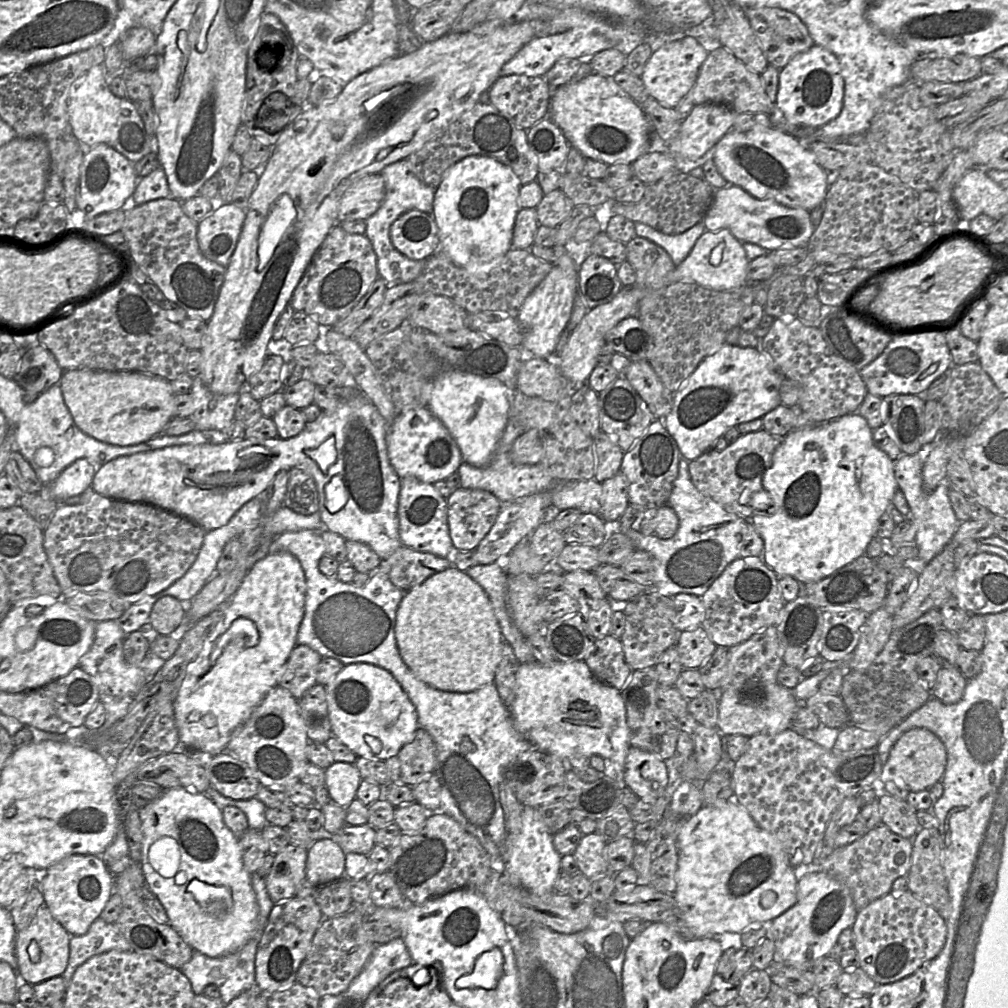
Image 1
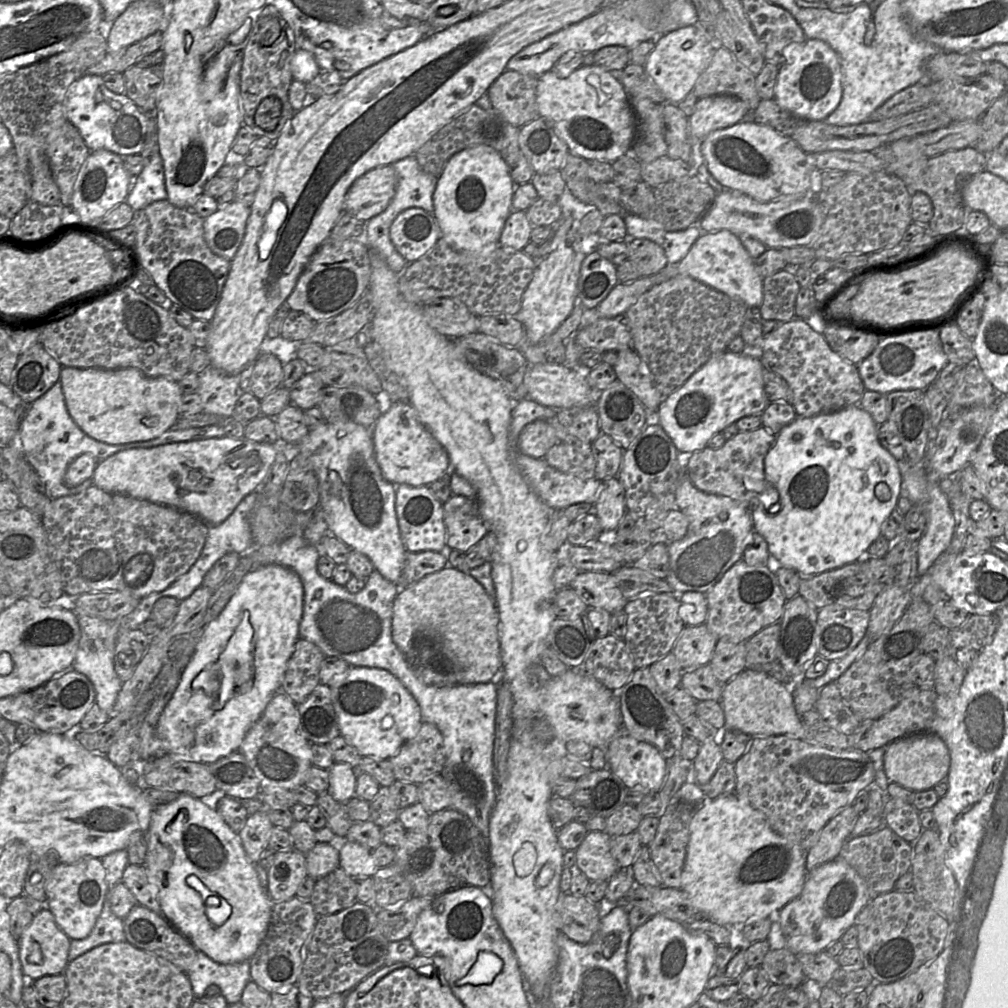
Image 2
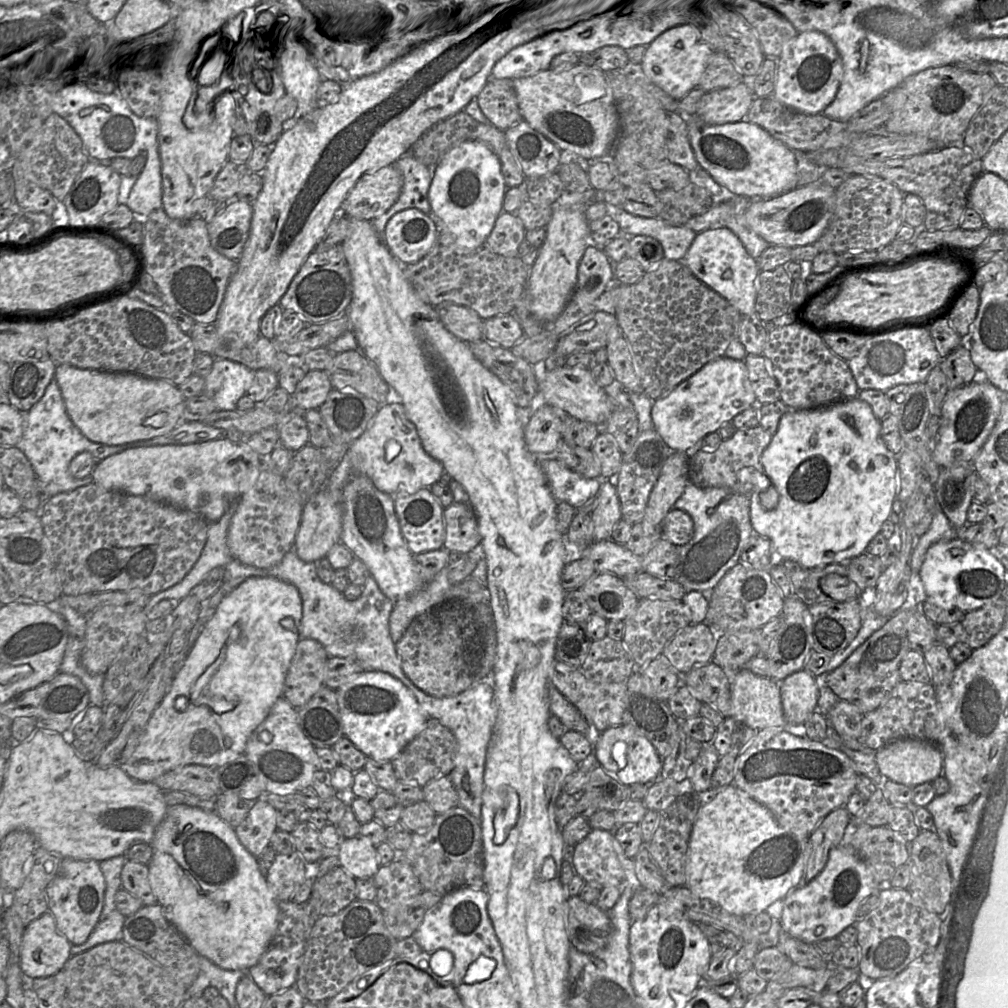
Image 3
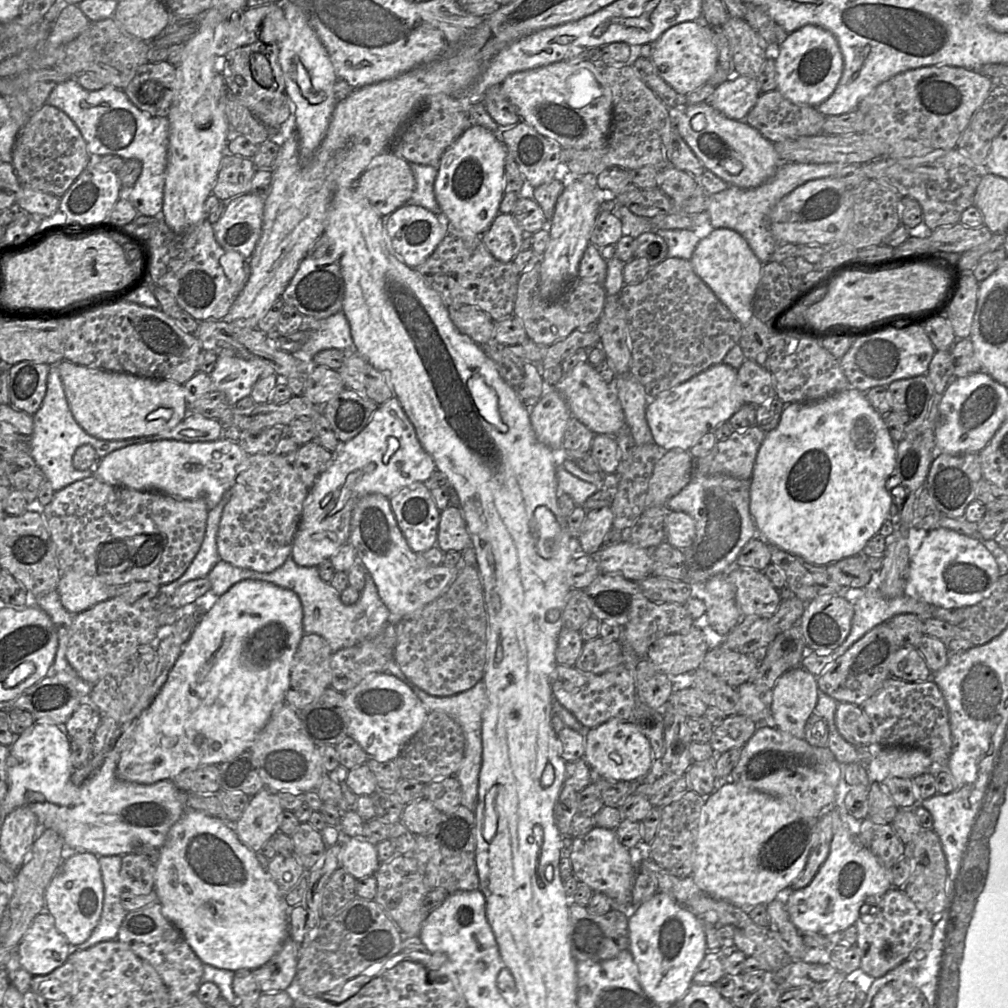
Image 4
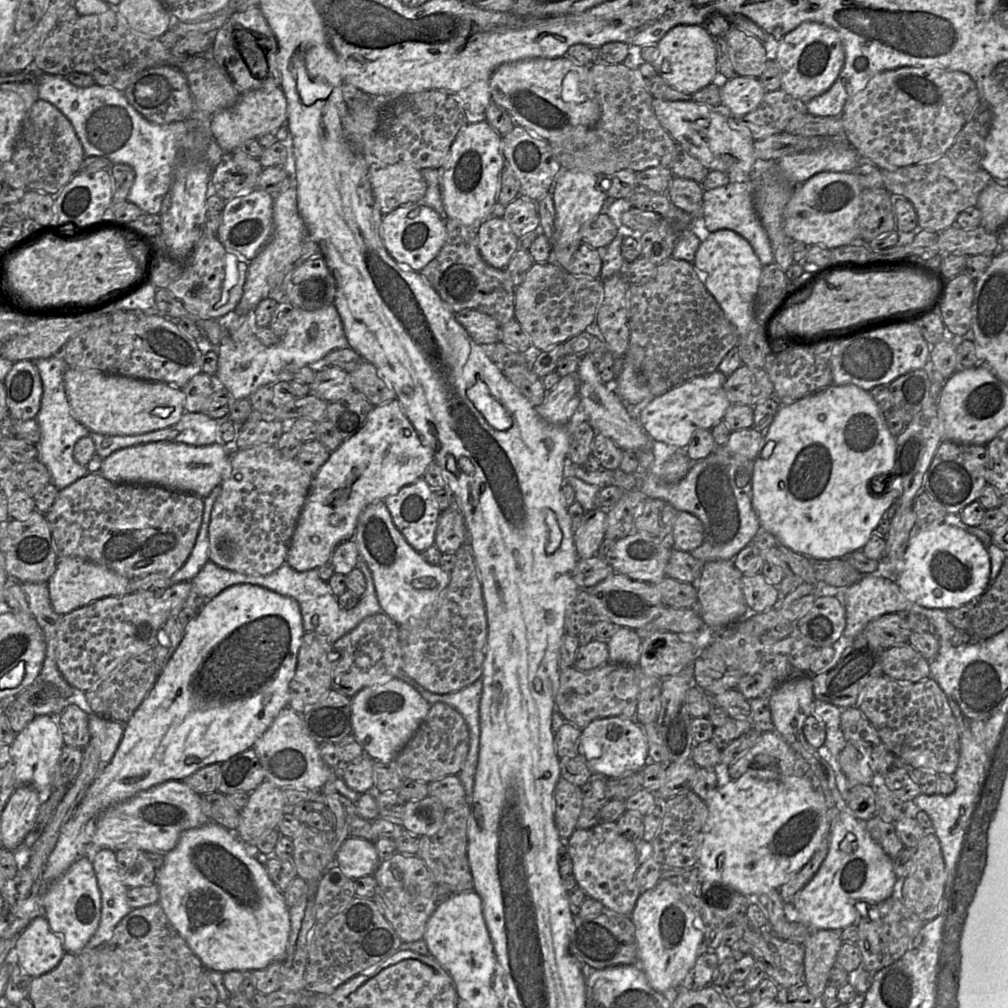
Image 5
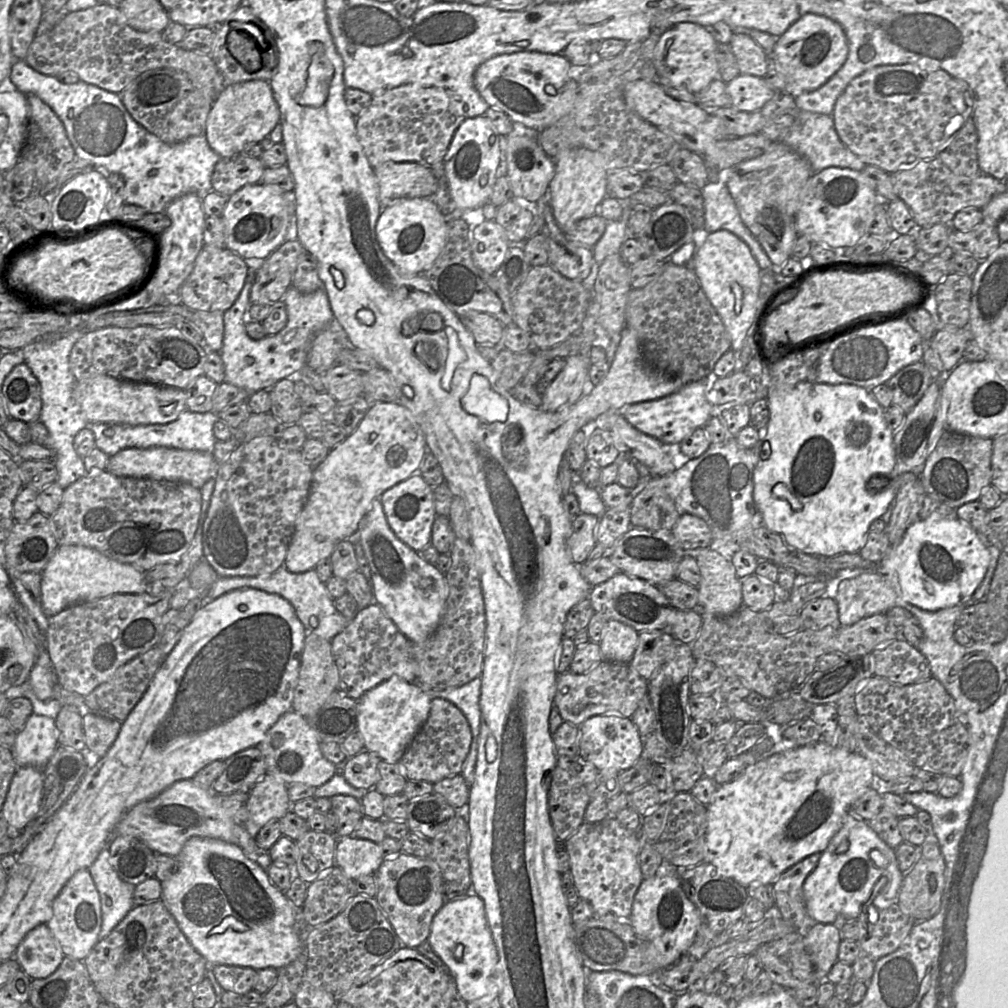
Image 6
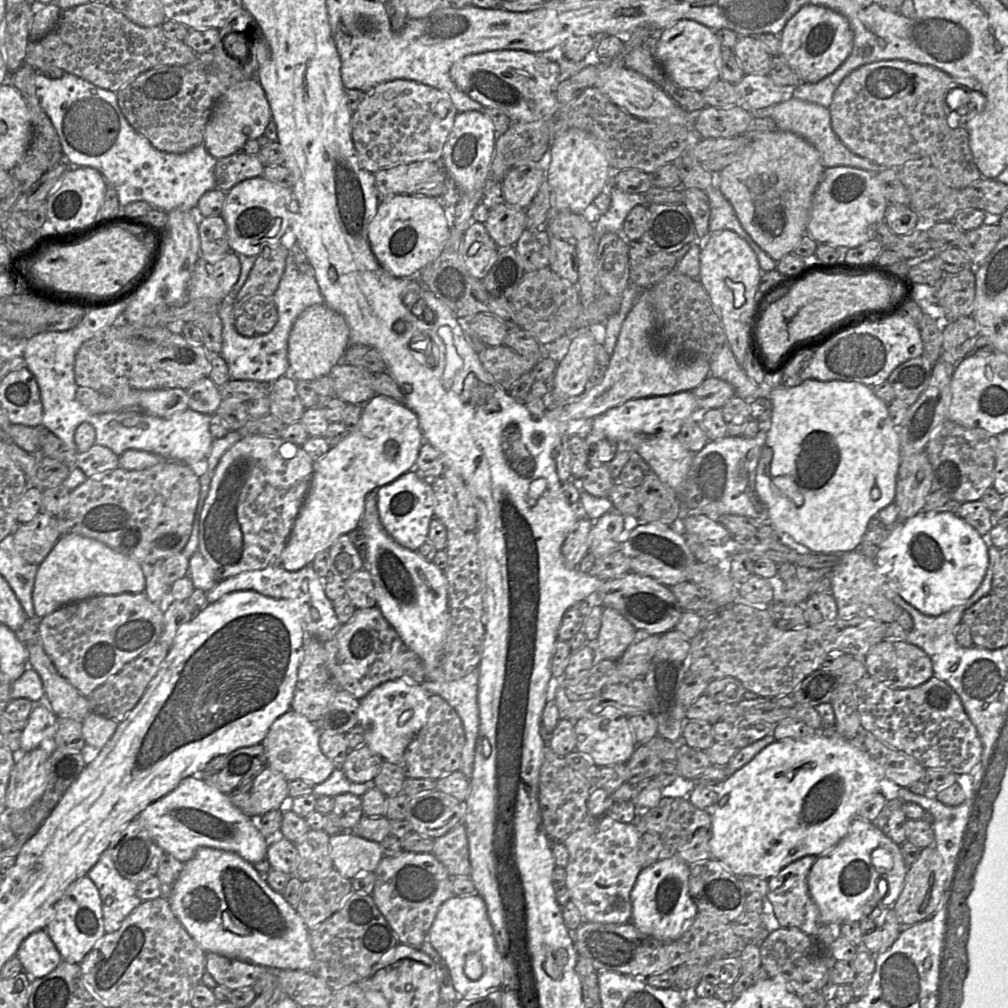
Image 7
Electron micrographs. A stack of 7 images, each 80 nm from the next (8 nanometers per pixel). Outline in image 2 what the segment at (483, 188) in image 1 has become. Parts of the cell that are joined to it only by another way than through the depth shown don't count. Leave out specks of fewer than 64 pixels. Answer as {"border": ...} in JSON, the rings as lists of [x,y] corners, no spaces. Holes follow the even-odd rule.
{"border":[[[475,146],[454,154],[446,163],[437,179],[433,194],[433,216],[441,235],[457,251],[479,251],[490,244],[498,244],[505,221],[512,209],[512,197],[516,184],[508,167],[494,149],[487,146]]]}

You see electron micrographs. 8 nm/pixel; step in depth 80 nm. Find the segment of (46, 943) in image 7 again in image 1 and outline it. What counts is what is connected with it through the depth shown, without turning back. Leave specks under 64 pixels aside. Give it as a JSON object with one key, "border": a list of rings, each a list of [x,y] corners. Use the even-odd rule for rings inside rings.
{"border":[[[44,904],[31,923],[17,931],[15,940],[15,956],[18,969],[25,982],[36,985],[53,977],[61,976],[68,964],[70,950],[69,933],[51,915]]]}

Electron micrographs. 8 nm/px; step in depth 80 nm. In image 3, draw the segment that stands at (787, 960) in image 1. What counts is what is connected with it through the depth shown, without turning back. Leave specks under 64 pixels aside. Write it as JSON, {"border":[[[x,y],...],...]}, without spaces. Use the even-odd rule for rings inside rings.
{"border":[[[840,844],[829,852],[823,870],[803,887],[793,889],[783,900],[781,926],[792,937],[808,944],[829,938],[837,938],[847,927],[857,922],[860,904],[873,894],[879,886],[865,864],[849,845]]]}

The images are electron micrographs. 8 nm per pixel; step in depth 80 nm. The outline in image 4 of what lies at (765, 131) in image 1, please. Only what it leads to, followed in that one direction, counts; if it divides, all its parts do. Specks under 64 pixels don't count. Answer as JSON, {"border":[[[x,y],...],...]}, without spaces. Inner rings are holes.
{"border":[[[709,103],[685,105],[669,109],[669,115],[683,140],[707,170],[731,186],[750,189],[766,182],[779,167],[780,160],[774,143],[744,120],[727,118]]]}

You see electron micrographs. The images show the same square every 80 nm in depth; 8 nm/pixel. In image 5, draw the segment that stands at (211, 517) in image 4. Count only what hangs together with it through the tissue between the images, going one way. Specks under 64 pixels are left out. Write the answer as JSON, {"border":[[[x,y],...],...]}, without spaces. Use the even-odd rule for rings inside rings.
{"border":[[[219,485],[203,499],[204,511],[202,523],[195,545],[185,564],[171,577],[171,585],[191,581],[209,561],[208,528],[214,503],[220,493],[221,486]]]}

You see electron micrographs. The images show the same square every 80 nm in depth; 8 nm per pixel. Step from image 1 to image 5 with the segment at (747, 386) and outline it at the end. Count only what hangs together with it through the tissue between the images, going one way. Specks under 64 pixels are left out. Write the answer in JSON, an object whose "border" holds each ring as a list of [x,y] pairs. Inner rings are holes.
{"border":[[[716,370],[686,381],[662,395],[652,397],[651,401],[641,408],[638,421],[654,441],[686,448],[697,430],[711,430],[723,420],[731,405],[723,388],[726,379],[727,376]]]}

